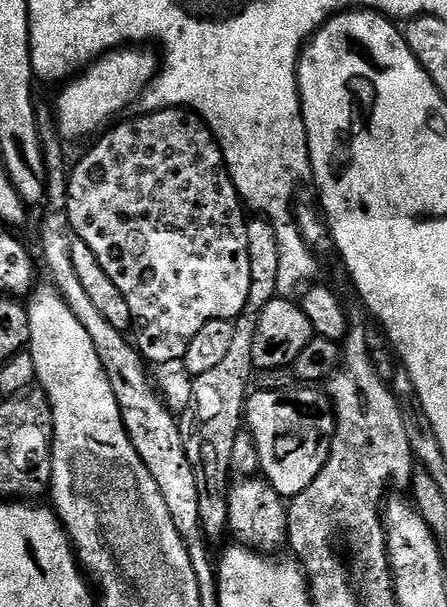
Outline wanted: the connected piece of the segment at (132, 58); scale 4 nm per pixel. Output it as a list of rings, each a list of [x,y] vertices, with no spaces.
[[[120,47],[105,53],[86,72],[62,86],[63,94],[59,97],[57,108],[57,128],[64,138],[98,134],[116,120],[114,117],[118,113],[125,112],[134,101],[136,104],[142,98],[161,68],[160,58],[154,57],[147,49],[150,48]]]

